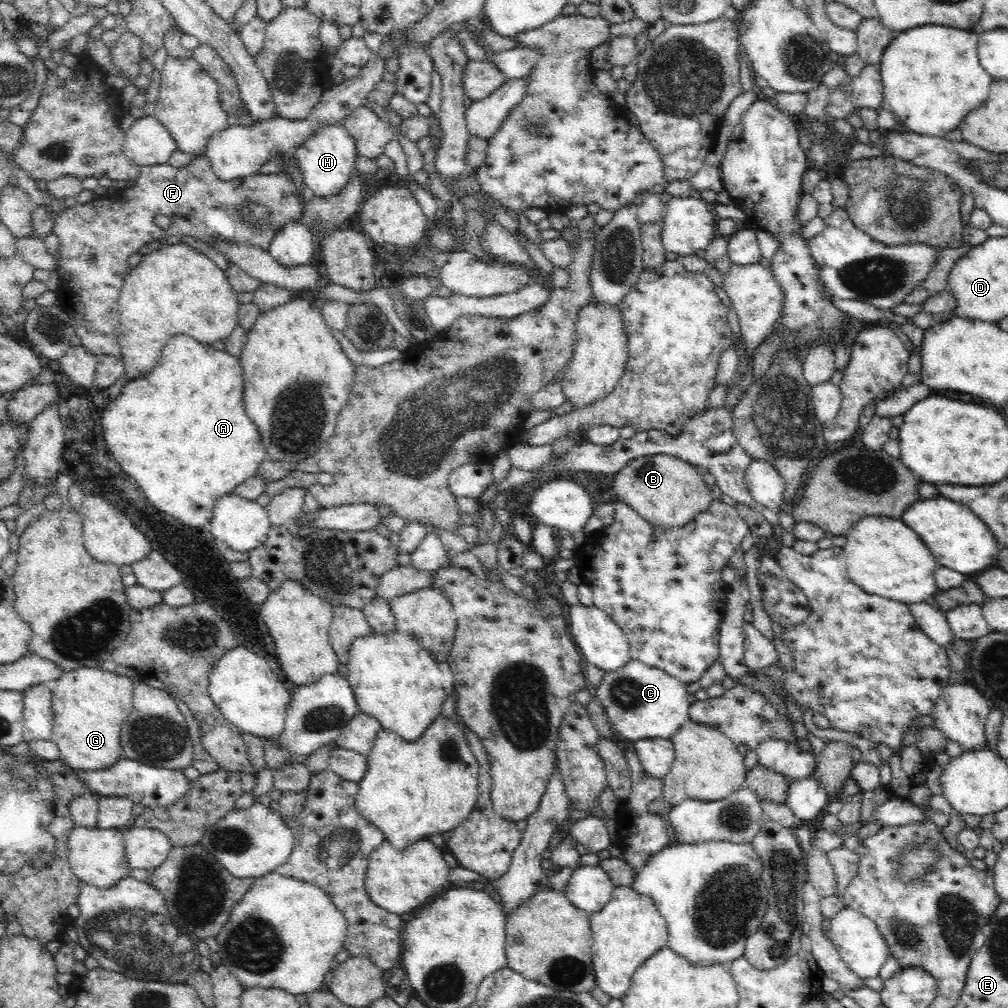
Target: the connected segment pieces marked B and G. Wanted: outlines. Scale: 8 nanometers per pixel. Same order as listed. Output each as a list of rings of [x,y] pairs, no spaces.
[[[646,455],[624,465],[614,478],[612,488],[619,501],[636,510],[652,526],[664,529],[681,528],[713,504],[711,487],[702,479],[700,470],[679,457]]]
[[[86,667],[64,672],[52,683],[52,741],[66,766],[83,772],[100,772],[121,759],[120,734],[133,709],[133,682],[132,678],[114,671]]]

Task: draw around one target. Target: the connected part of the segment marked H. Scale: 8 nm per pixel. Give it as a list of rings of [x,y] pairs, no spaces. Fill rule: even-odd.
[[[343,124],[320,126],[310,138],[307,138],[295,152],[299,161],[299,169],[303,174],[303,183],[309,195],[326,198],[338,196],[350,180],[355,170],[354,160],[358,156],[355,150],[355,141],[351,134],[344,129]]]

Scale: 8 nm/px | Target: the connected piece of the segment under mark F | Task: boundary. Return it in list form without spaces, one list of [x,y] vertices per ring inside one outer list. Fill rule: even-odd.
[[[205,154],[194,156],[190,161],[188,166],[182,168],[175,168],[169,164],[159,164],[159,165],[146,165],[139,168],[138,176],[127,188],[115,188],[113,184],[107,188],[107,192],[104,196],[95,196],[91,202],[87,203],[76,203],[72,207],[64,207],[61,211],[51,211],[47,205],[44,205],[53,220],[53,233],[58,236],[61,244],[61,262],[59,270],[59,288],[57,290],[58,301],[57,305],[66,313],[73,315],[70,319],[72,323],[75,335],[80,339],[80,344],[82,348],[85,348],[90,354],[94,355],[106,355],[115,356],[121,358],[121,348],[119,345],[119,306],[117,300],[119,299],[121,293],[121,286],[124,280],[128,277],[131,272],[131,268],[128,263],[128,258],[134,254],[134,252],[139,252],[142,246],[150,244],[152,240],[165,239],[167,236],[191,236],[204,244],[212,244],[214,241],[227,241],[232,244],[247,244],[248,246],[255,246],[264,252],[267,252],[270,248],[272,238],[276,235],[278,228],[282,228],[288,221],[293,219],[300,219],[303,215],[303,205],[300,198],[298,198],[298,189],[296,189],[296,183],[292,179],[288,179],[288,175],[284,175],[284,171],[279,173],[260,173],[260,171],[255,172],[254,175],[246,176],[246,178],[230,179],[230,180],[220,180],[211,169],[211,164],[209,163],[208,157]],[[156,216],[166,216],[170,220],[170,225],[167,230],[156,226]]]

